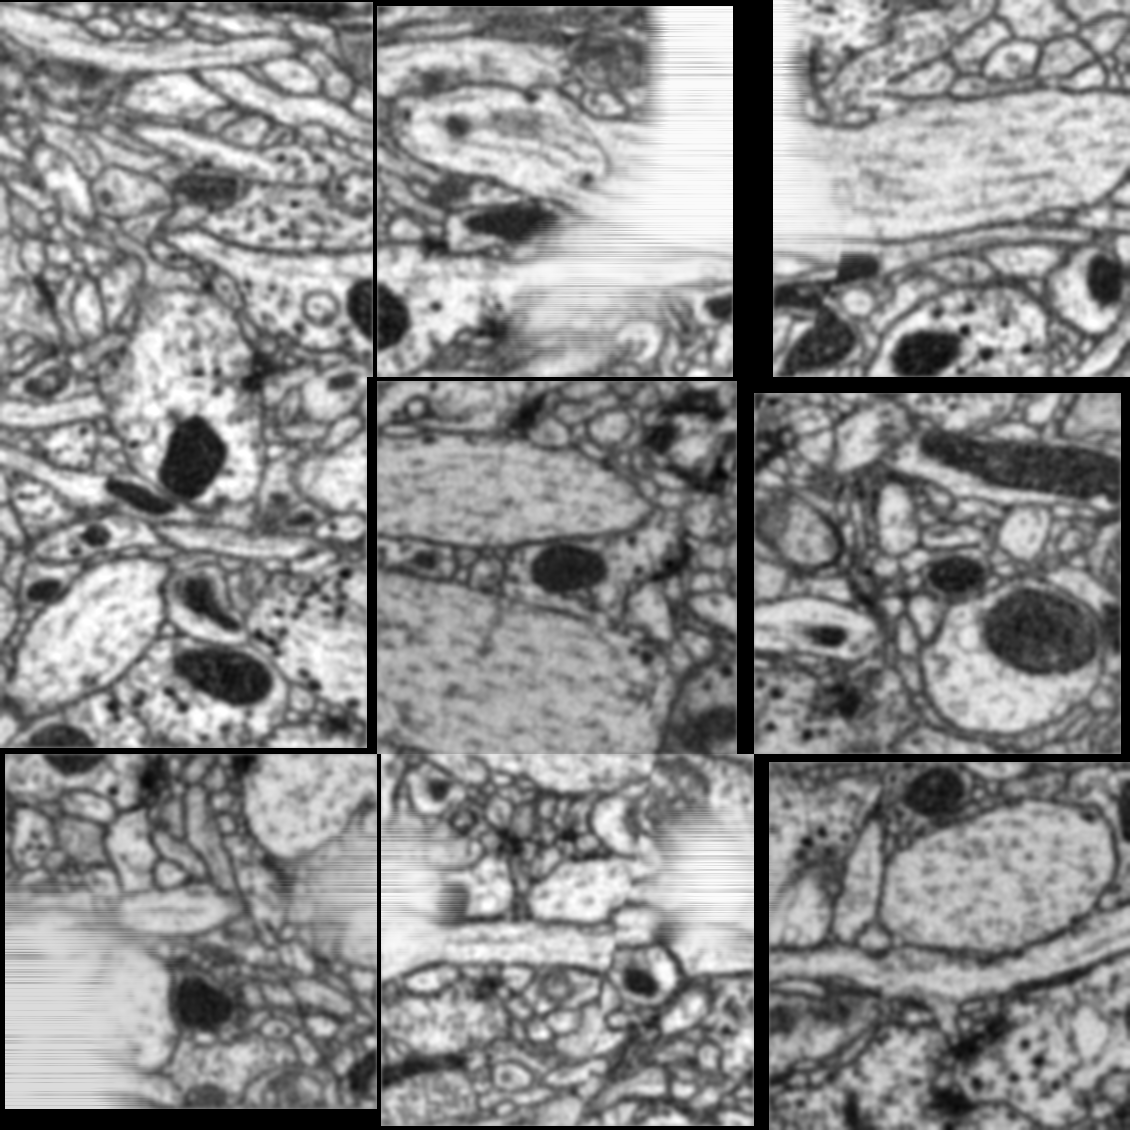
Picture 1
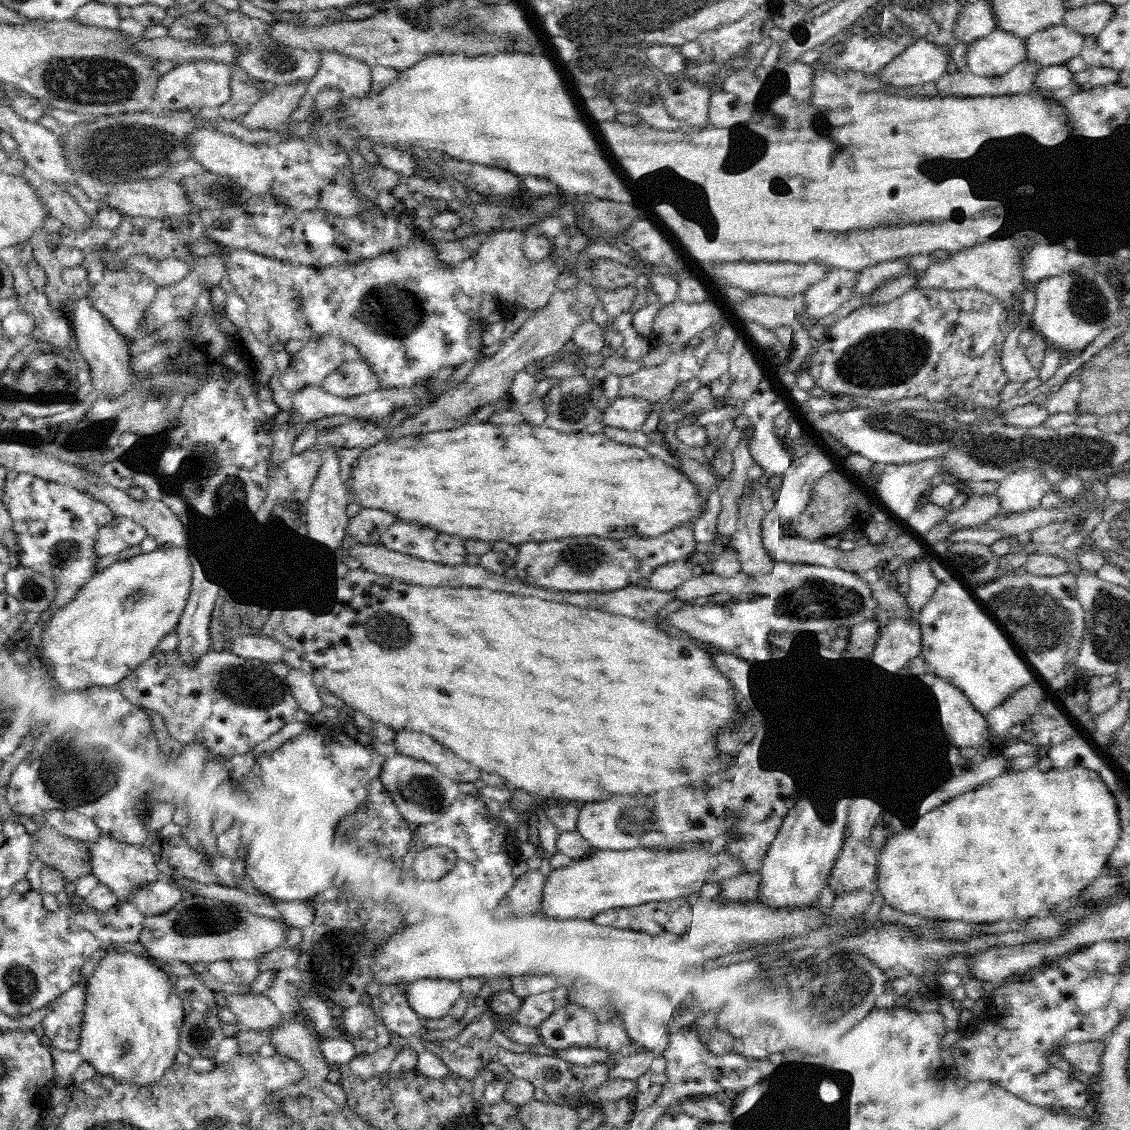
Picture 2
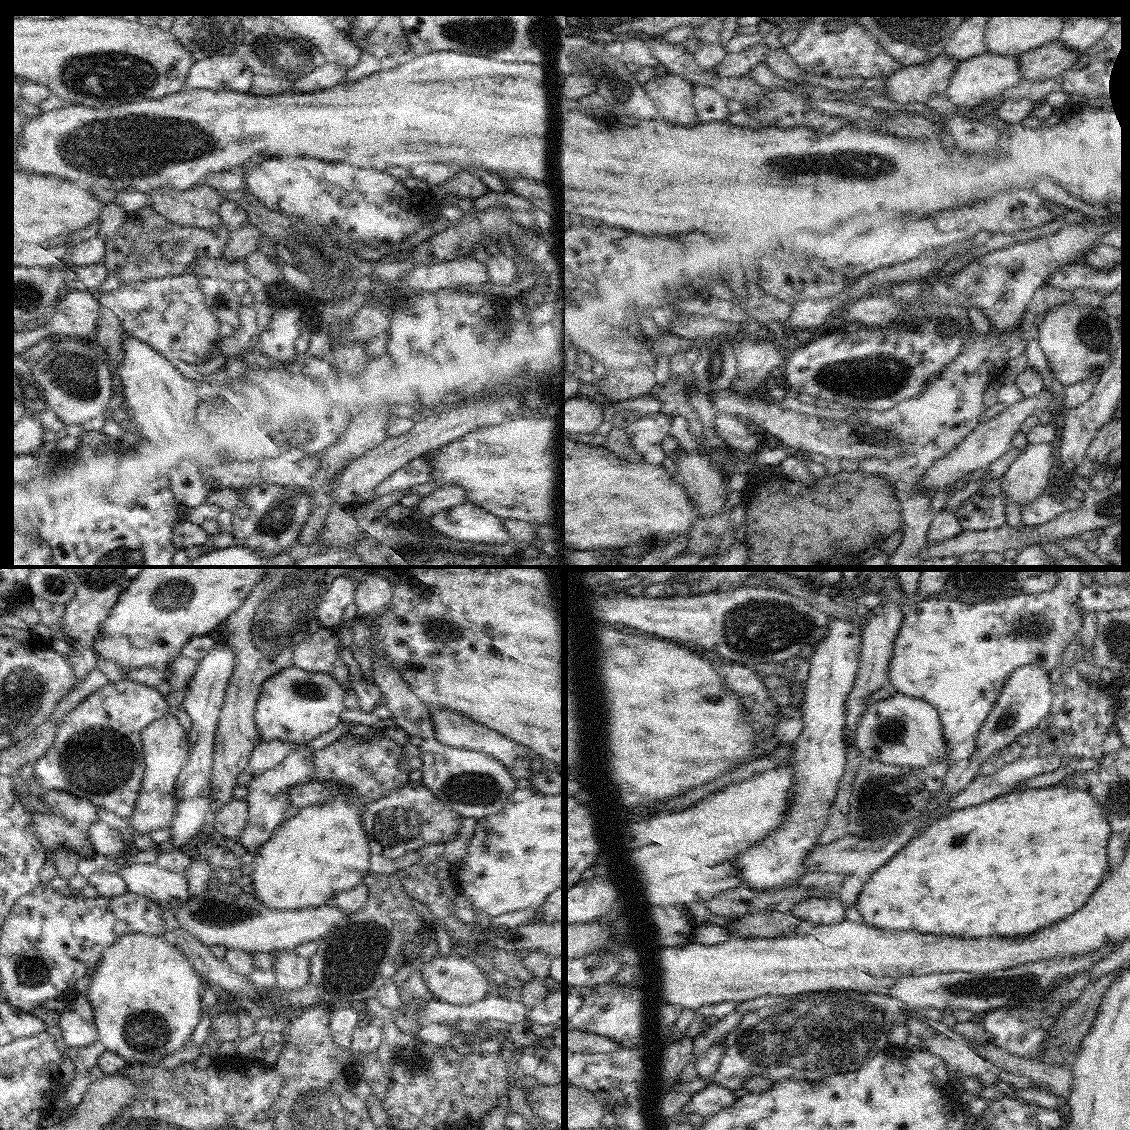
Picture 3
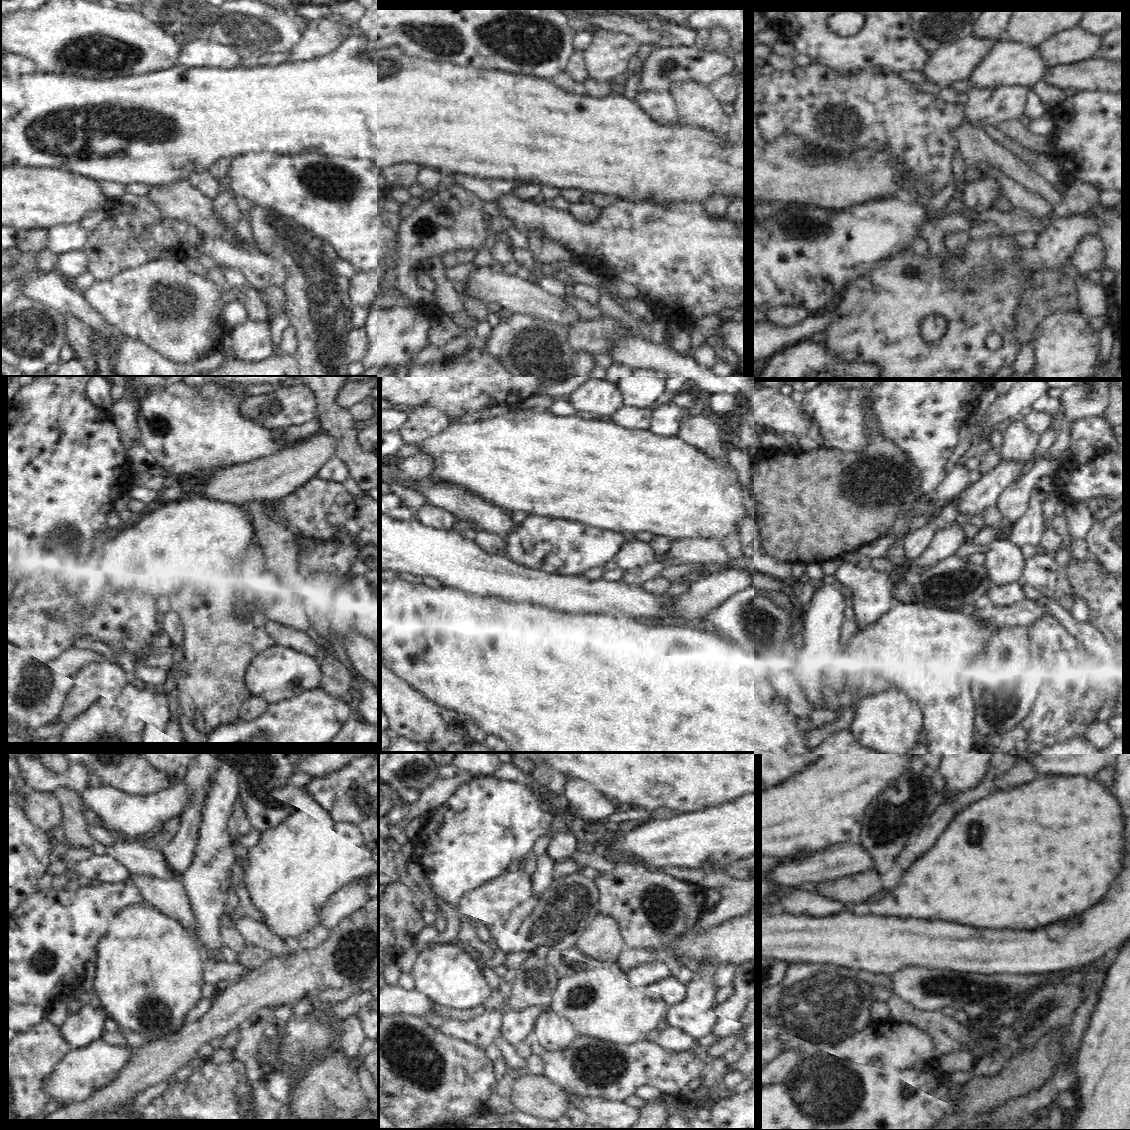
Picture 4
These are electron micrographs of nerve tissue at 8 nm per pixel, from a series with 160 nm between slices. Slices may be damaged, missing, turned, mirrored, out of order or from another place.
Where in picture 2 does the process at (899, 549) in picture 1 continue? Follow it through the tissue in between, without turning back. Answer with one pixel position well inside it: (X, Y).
(902, 485)

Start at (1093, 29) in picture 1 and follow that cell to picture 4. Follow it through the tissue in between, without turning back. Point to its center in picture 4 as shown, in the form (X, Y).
(1102, 18)

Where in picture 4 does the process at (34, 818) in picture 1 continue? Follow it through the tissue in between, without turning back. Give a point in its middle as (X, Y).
(50, 938)

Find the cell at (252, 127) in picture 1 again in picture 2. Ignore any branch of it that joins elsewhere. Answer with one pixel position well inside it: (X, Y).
(282, 101)

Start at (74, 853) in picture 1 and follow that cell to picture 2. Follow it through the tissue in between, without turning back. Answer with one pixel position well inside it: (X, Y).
(70, 856)

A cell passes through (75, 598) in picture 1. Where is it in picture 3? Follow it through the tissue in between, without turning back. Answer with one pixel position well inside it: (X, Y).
(185, 593)

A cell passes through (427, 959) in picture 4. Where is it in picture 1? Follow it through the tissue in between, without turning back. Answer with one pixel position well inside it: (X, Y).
(434, 979)

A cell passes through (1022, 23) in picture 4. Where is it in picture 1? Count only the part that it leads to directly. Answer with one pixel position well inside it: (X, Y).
(1033, 11)

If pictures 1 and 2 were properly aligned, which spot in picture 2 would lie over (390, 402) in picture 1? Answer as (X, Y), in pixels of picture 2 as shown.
(405, 395)

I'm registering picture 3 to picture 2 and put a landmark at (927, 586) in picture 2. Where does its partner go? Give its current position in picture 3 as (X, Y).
(907, 611)

